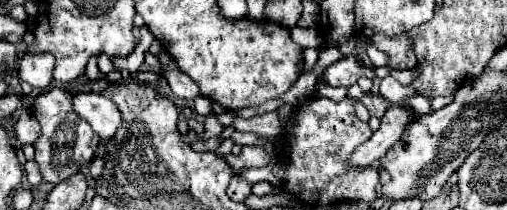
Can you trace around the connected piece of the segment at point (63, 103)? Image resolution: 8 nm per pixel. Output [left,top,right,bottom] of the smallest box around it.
[32,87,100,185]

